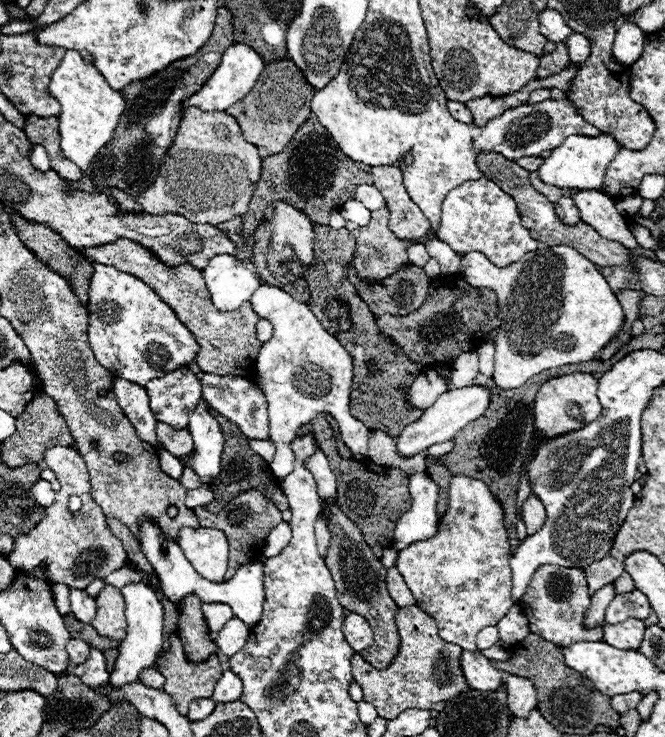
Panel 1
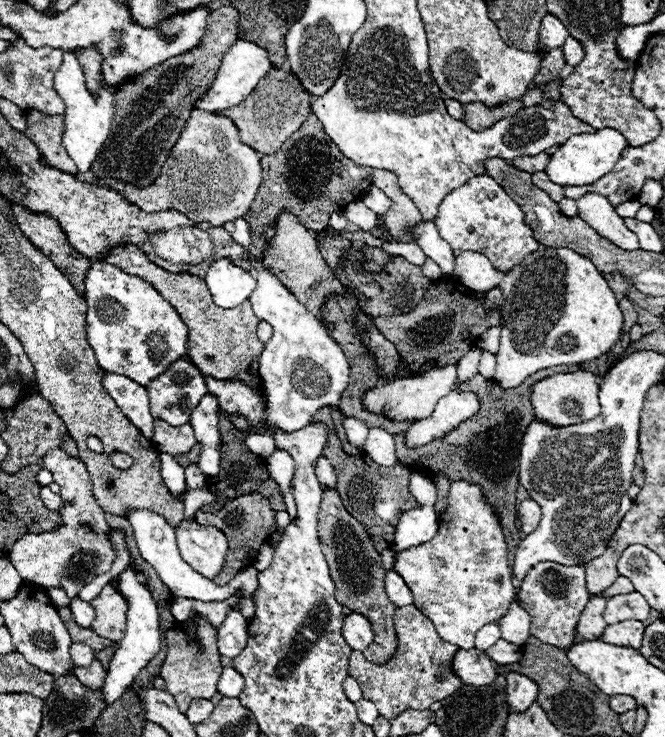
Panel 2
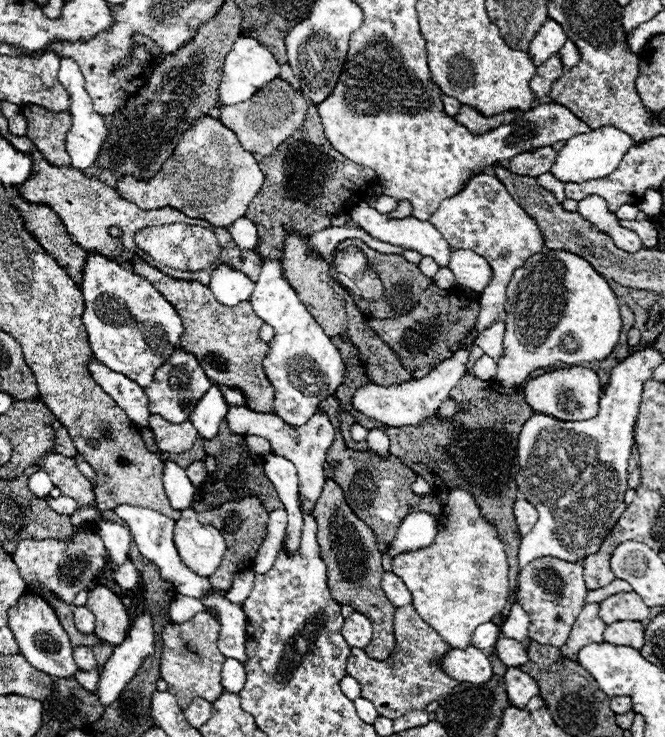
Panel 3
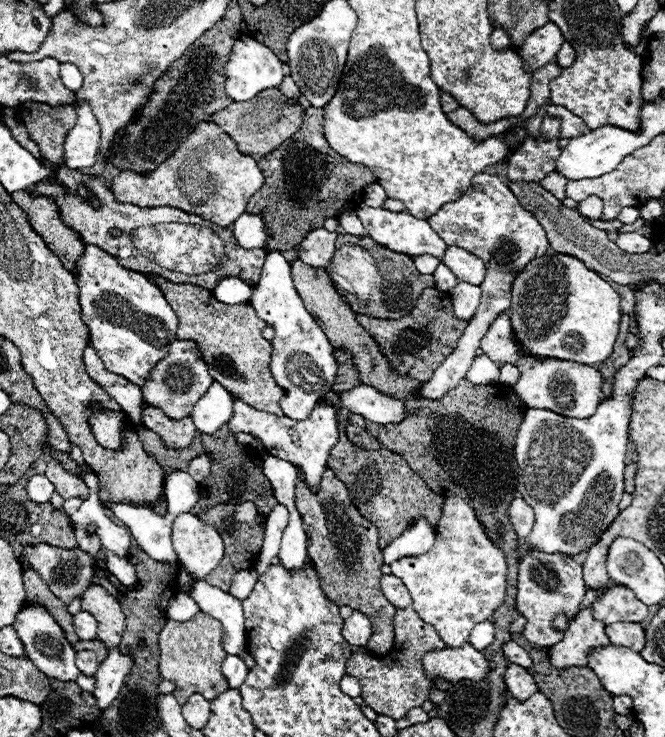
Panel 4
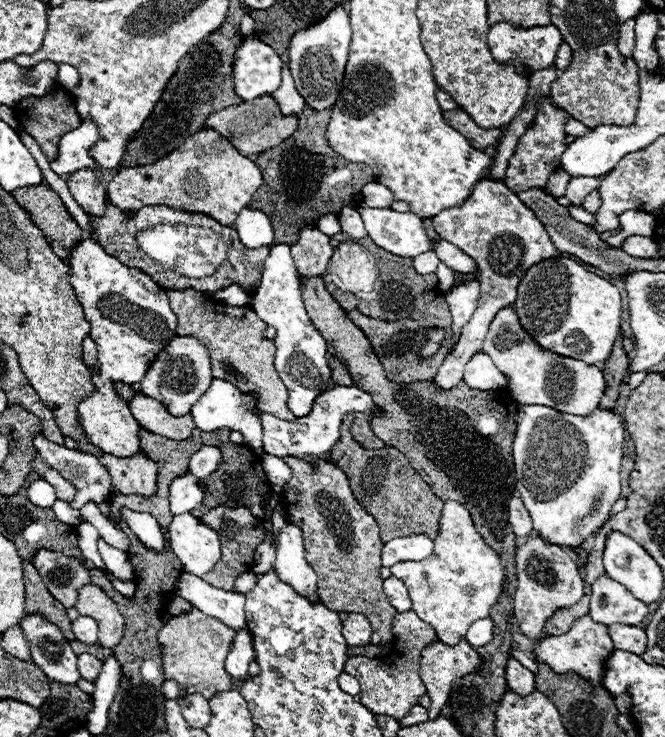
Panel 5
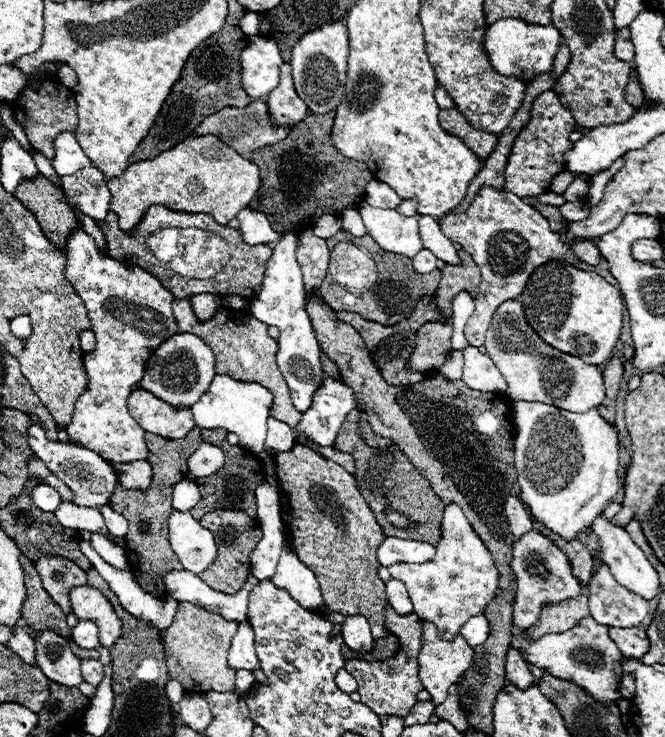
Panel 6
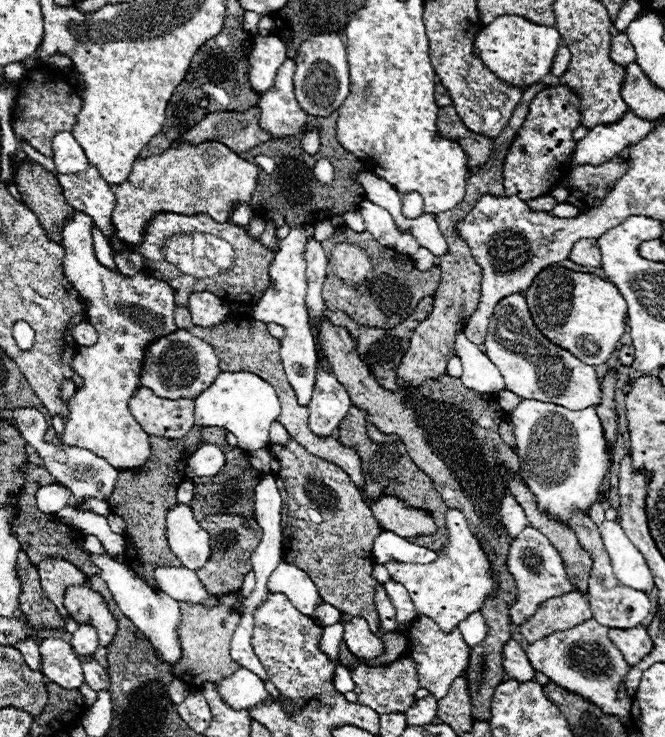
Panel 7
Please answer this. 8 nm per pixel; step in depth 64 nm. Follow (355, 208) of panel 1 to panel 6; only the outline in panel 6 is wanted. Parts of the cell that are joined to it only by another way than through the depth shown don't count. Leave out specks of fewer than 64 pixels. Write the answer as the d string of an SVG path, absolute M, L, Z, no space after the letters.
M366 202L360 204L358 212L380 248L406 258L414 258L424 248L418 232L418 216L402 216L396 210L374 208Z

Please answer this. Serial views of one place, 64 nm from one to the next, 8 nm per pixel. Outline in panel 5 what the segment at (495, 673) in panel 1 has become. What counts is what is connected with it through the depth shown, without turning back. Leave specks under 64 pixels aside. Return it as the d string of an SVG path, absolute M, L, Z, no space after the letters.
M440 640L434 646L426 646L420 656L420 676L428 690L431 706L428 710L429 720L440 716L450 692L450 682L470 674L482 664L478 652L462 640L456 646L446 646Z

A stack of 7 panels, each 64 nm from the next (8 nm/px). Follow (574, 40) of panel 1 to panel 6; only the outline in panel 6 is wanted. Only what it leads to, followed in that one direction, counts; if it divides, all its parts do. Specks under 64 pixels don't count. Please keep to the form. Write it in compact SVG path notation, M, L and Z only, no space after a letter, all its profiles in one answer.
M562 44L558 54L556 54L556 58L554 58L554 74L558 74L558 76L564 74L568 64L570 64L570 50L568 50L566 44Z

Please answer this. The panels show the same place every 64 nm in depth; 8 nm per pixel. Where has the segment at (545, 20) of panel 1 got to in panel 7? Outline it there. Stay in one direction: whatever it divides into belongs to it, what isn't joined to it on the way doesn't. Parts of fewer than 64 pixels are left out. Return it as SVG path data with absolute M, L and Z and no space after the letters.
M500 16L488 26L484 26L476 38L476 54L482 58L486 68L490 68L498 78L510 82L512 86L528 88L540 82L552 68L552 60L560 48L562 36L556 28L532 24L520 16Z

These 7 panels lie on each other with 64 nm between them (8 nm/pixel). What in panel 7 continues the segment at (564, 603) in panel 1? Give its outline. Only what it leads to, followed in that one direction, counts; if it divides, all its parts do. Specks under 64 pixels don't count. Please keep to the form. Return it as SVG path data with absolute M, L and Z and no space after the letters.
M528 526L526 530L522 530L522 534L518 534L508 550L508 560L506 566L510 570L510 574L516 580L516 604L510 608L510 618L512 622L518 626L522 622L526 622L528 618L532 618L538 610L538 606L554 596L564 596L568 592L574 592L576 588L572 586L566 568L564 568L564 560L558 554L558 550L554 550L554 546L546 540L546 536L538 530L534 530L532 526Z

